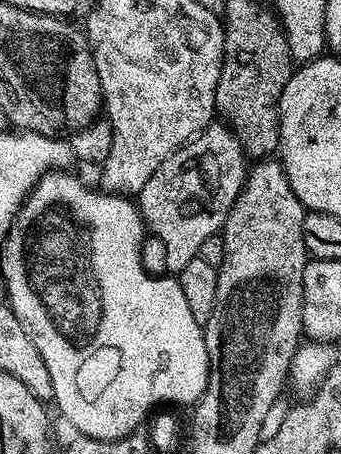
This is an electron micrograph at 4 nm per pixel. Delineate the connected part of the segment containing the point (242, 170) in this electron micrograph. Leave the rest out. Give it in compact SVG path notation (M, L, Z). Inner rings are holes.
M212 122L182 148L176 150L161 166L157 166L157 174L145 182L137 197L137 207L143 216L143 223L157 239L163 243L163 252L167 255L166 271L177 274L189 266L189 262L199 259L199 251L205 241L220 235L223 225L227 223L227 215L236 198L243 191L243 182L249 171L249 160L245 155L241 142L235 133L222 122Z

